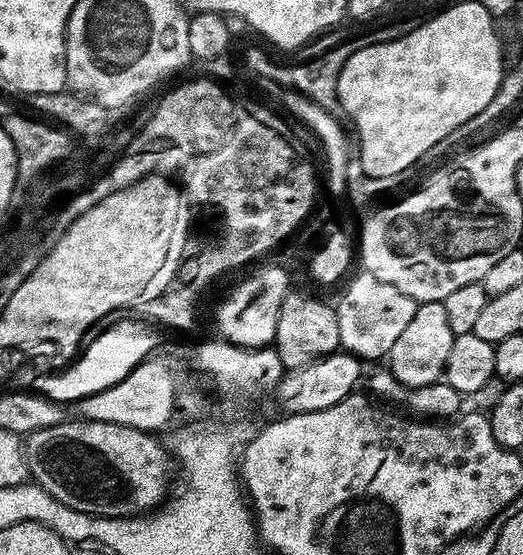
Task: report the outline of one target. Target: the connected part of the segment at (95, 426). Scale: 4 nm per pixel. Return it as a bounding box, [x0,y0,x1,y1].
[24,418,170,516]

